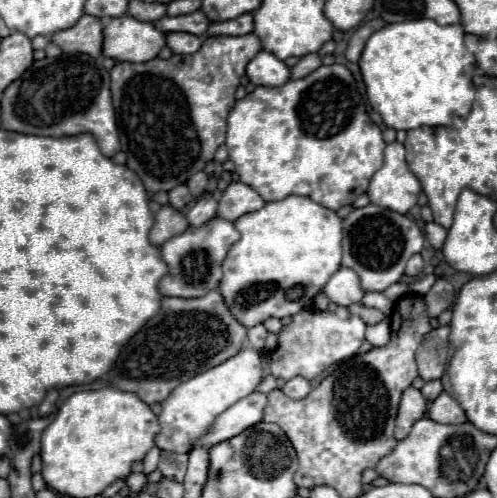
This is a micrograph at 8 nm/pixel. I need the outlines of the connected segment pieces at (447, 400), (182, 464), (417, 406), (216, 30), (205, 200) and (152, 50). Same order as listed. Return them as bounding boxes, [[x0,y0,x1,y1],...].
[[428,392,466,424],[160,452,188,482],[394,386,426,440],[208,14,252,36],[186,196,216,228],[102,16,164,62]]

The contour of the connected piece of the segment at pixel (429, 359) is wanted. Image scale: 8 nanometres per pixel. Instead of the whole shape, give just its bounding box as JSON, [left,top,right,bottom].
[416,326,450,382]

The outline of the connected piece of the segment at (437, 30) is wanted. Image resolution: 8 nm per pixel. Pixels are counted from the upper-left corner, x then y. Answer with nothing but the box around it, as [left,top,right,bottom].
[358,18,476,128]

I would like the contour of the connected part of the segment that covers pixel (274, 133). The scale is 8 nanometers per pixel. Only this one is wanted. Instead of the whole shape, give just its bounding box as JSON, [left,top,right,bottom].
[226,64,386,210]

